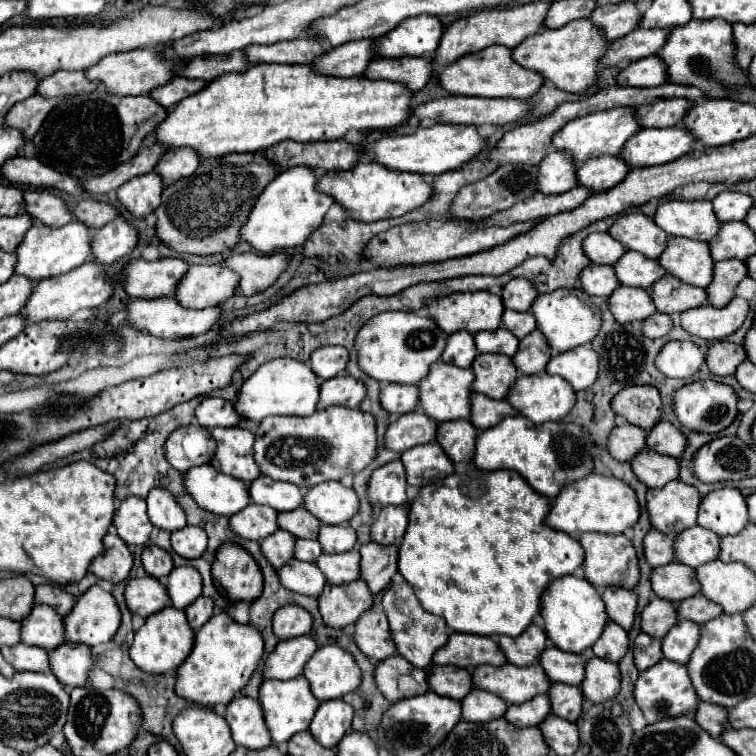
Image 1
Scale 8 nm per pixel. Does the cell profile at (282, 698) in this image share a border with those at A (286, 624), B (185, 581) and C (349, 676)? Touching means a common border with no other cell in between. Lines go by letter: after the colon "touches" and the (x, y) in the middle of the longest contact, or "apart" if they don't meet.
A: apart
B: apart
C: touches (310, 688)

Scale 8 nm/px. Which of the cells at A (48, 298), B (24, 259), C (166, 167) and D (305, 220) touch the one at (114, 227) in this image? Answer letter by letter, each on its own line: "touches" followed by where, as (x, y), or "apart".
A: touches (97, 264)
B: touches (89, 246)
C: apart
D: apart

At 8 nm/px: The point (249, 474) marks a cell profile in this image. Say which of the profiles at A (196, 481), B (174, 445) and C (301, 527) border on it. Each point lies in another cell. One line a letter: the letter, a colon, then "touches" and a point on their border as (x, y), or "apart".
A: touches (228, 474)
B: touches (215, 444)
C: apart

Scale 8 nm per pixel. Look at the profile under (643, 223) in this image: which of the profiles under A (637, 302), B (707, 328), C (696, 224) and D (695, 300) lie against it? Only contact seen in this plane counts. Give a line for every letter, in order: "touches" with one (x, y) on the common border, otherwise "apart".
A: apart
B: apart
C: touches (660, 226)
D: apart

